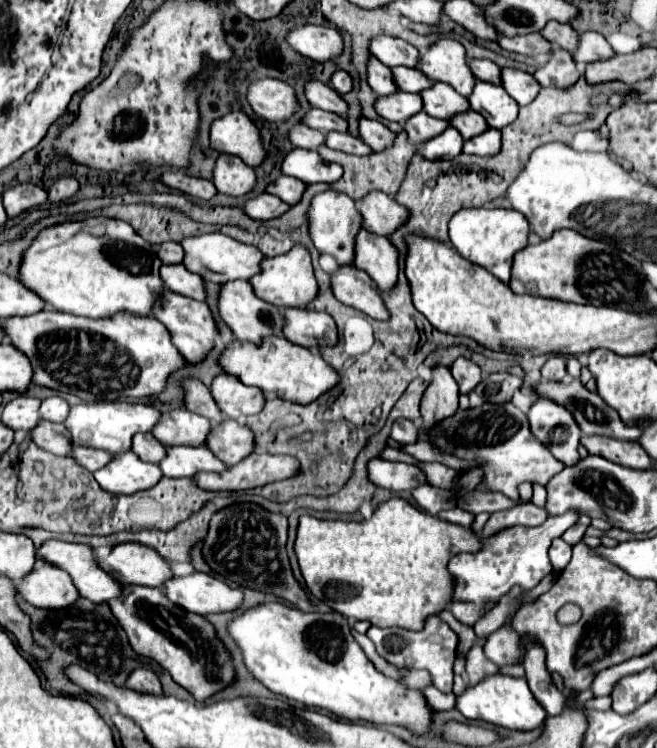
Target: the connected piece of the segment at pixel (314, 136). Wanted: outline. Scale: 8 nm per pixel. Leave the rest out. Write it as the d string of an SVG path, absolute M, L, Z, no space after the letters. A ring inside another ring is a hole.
M296 124L290 130L290 142L296 148L306 148L306 150L318 150L324 144L326 136L314 128L308 128L304 124Z

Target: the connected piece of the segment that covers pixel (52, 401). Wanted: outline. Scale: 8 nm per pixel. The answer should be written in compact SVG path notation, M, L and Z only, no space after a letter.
M58 396L44 400L42 406L40 406L40 416L42 416L44 420L56 422L56 424L64 424L68 412L70 412L68 402L62 400L62 398L58 398Z

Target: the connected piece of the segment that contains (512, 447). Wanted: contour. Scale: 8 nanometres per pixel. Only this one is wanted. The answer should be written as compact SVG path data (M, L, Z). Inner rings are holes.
M512 402L484 404L480 408L458 410L456 416L442 420L426 434L420 432L420 440L422 438L436 442L442 450L452 452L460 458L484 460L482 468L486 472L486 486L490 490L502 492L513 501L520 498L518 486L522 482L538 482L546 486L550 478L564 468L564 464L556 460L540 440L534 440L526 414L520 412Z

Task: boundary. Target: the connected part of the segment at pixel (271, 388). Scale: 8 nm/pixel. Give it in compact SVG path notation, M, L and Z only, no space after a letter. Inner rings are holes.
M270 336L262 342L262 346L234 340L222 354L220 364L224 372L238 376L240 382L248 386L256 386L266 394L276 394L282 400L294 400L298 404L310 404L318 396L330 392L340 382L338 372L324 362L318 352L310 352L298 344L292 344L284 336Z

